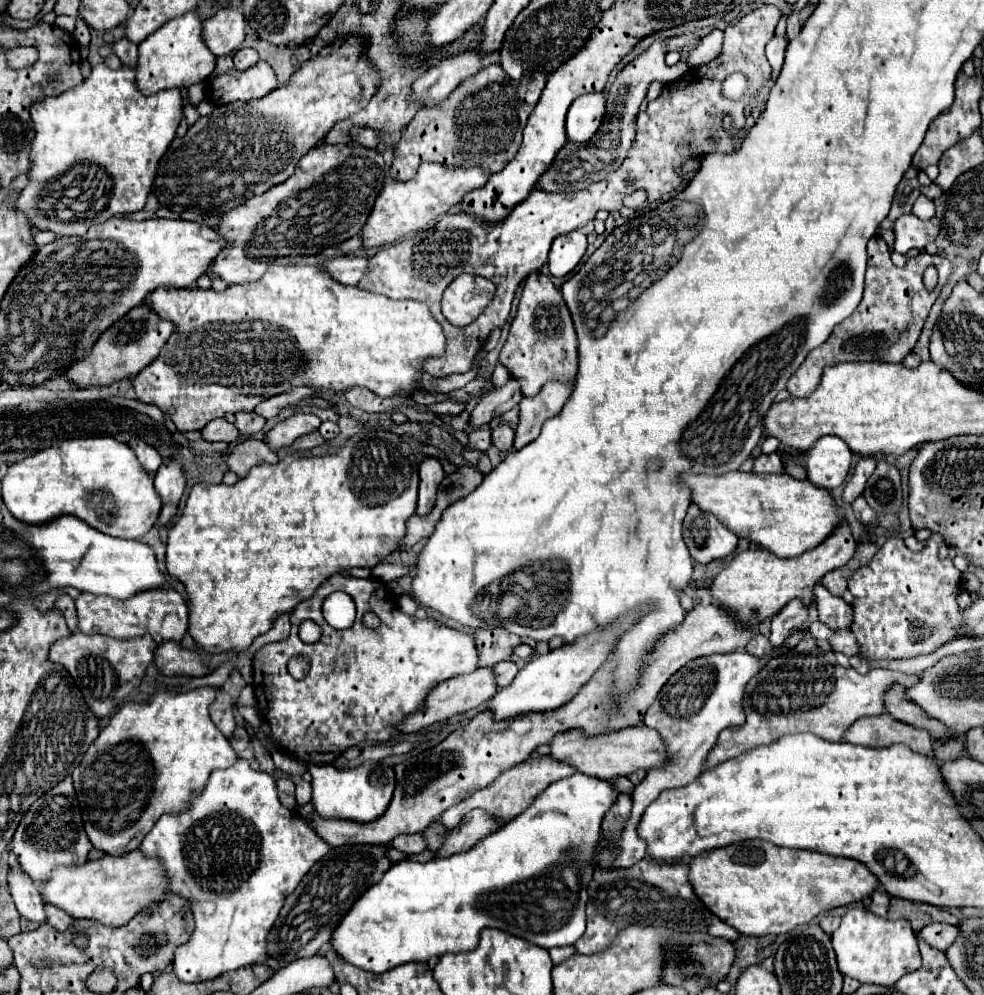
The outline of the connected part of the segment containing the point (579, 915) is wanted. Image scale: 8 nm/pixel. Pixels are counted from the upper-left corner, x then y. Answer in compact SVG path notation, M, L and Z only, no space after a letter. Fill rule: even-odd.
M577 771L551 784L523 814L481 840L475 848L425 864L411 860L393 864L365 896L357 898L357 904L353 904L349 916L341 920L341 928L333 934L331 948L347 964L379 974L405 962L425 962L431 956L477 948L483 928L509 932L547 950L575 944L585 932L587 884L595 870L593 862L601 838L601 818L615 798L617 790L609 782Z

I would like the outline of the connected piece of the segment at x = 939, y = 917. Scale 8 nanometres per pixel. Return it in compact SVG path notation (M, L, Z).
M891 898L887 918L889 920L897 920L897 918L909 920L915 932L921 932L921 928L931 924L931 922L957 924L957 918L951 916L943 908L937 908L937 906L931 906L931 904L921 904L921 902L911 902L911 900L901 900L901 898Z

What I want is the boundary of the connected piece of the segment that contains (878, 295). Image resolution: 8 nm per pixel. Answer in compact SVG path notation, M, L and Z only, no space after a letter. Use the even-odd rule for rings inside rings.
M873 236L869 240L867 252L869 264L861 304L855 308L853 316L843 320L833 330L833 336L829 336L829 340L821 348L815 348L805 358L805 364L801 364L801 368L789 378L787 392L791 396L795 398L809 396L819 386L825 366L833 366L839 362L889 362L889 364L903 362L903 358L913 350L925 324L925 318L929 316L933 302L937 300L943 284L947 282L953 270L953 264L947 258L931 256L927 252L919 252L917 256L909 258L903 268L897 268L891 262L889 246L881 236ZM927 266L935 266L939 272L939 284L933 292L929 292L923 286L923 272Z

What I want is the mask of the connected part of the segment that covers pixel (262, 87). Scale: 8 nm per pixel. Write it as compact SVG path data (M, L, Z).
M257 62L245 72L231 70L229 74L217 76L209 82L209 96L213 104L229 104L235 100L253 100L263 98L277 88L275 72L269 64Z

